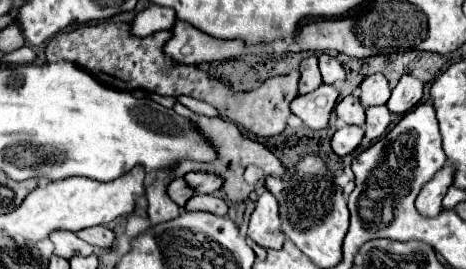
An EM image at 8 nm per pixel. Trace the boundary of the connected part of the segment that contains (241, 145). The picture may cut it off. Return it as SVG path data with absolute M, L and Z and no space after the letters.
M175 103L173 109L175 109L179 115L183 115L183 117L195 121L195 125L217 145L217 151L219 151L219 159L217 159L215 163L211 163L211 165L201 165L201 163L195 163L195 161L179 163L179 167L173 169L173 179L175 179L175 177L183 177L183 175L189 173L189 171L203 171L203 173L217 175L217 177L223 179L223 187L221 187L221 189L225 191L227 199L233 201L233 203L241 203L241 201L245 201L253 191L265 189L265 179L267 179L269 175L281 177L281 175L287 173L287 167L285 167L265 145L247 139L247 137L239 131L239 127L237 127L235 123L223 121L223 119L219 119L219 117L209 119L209 117L195 115L195 113L191 113L187 107L183 107L181 103Z

